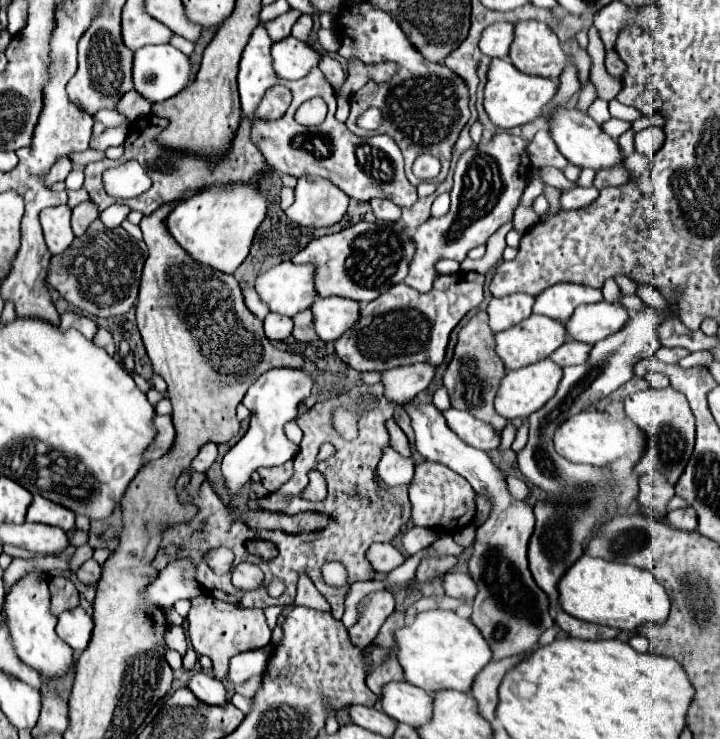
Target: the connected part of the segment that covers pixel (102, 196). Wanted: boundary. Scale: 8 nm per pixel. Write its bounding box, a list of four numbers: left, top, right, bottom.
[83,159,119,211]

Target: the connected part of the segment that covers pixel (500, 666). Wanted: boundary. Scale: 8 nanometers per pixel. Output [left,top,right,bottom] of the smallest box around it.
[471,653,529,721]

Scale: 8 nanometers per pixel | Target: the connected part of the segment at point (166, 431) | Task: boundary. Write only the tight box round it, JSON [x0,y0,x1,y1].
[145,415,175,461]

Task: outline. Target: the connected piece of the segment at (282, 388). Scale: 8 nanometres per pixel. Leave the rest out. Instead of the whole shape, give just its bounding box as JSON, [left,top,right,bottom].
[221,369,313,495]

